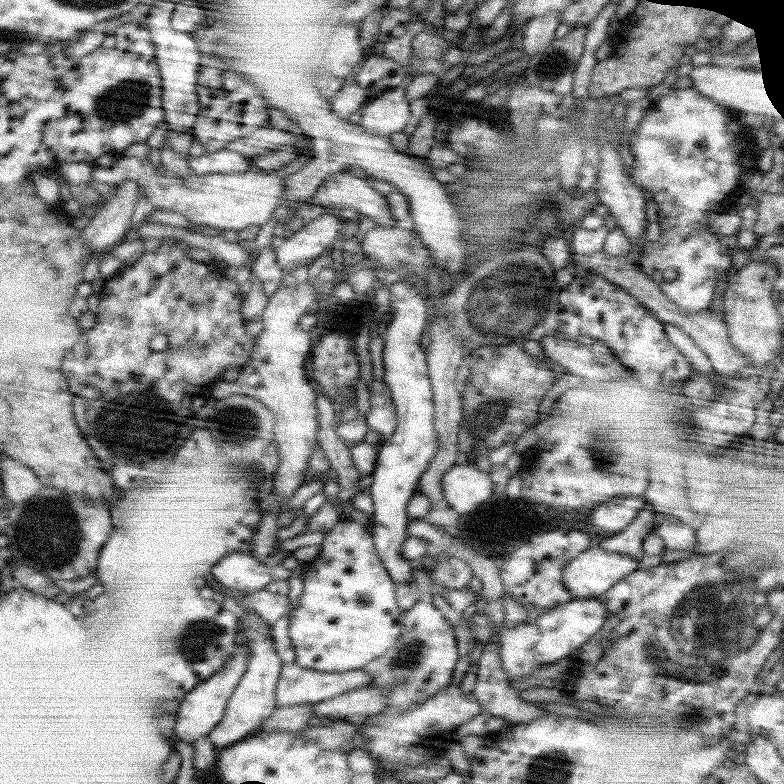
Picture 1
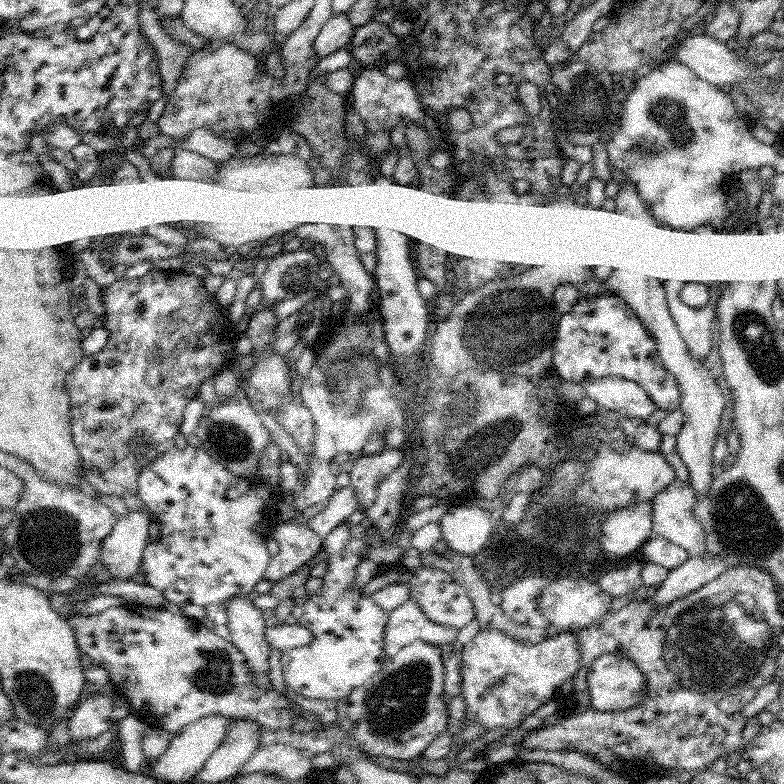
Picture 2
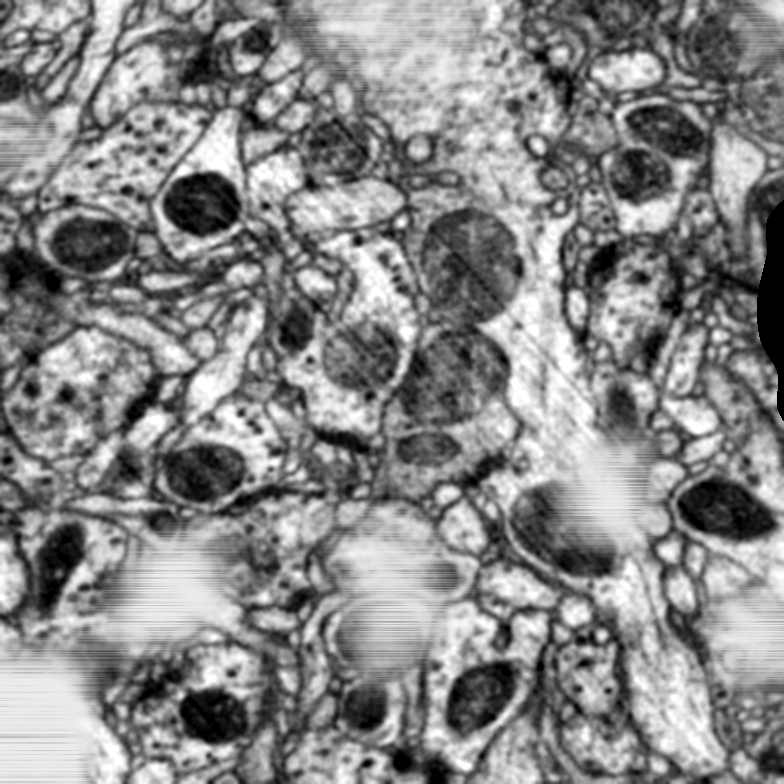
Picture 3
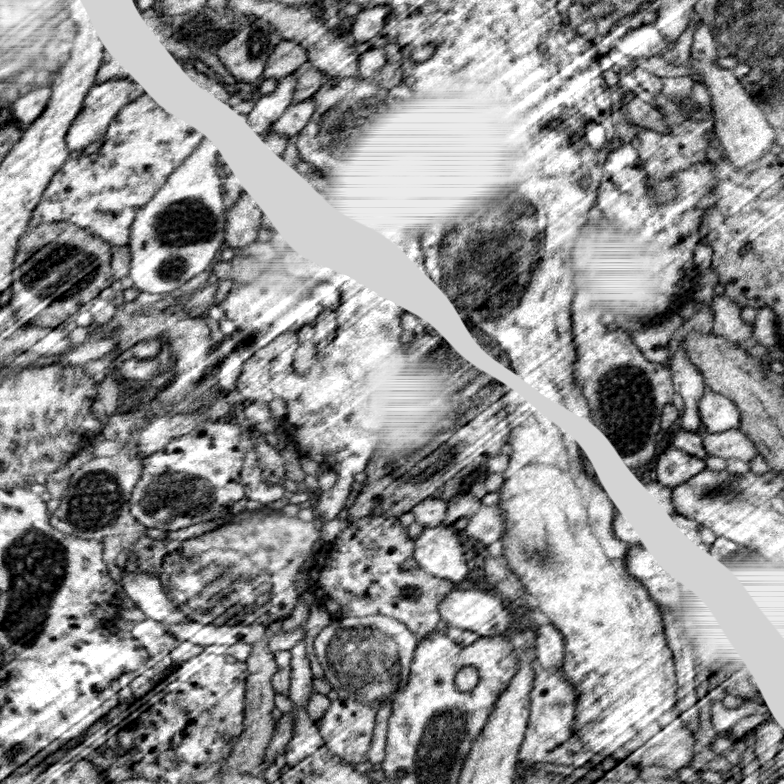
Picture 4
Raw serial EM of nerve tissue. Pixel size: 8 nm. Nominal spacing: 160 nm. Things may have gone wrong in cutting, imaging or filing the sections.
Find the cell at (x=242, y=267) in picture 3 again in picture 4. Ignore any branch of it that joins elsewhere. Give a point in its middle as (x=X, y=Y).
(x=275, y=304)

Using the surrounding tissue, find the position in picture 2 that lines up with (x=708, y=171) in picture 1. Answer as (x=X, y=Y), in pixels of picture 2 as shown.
(x=709, y=148)

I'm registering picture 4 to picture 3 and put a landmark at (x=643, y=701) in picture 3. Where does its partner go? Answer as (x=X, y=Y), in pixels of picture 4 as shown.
(x=620, y=724)

